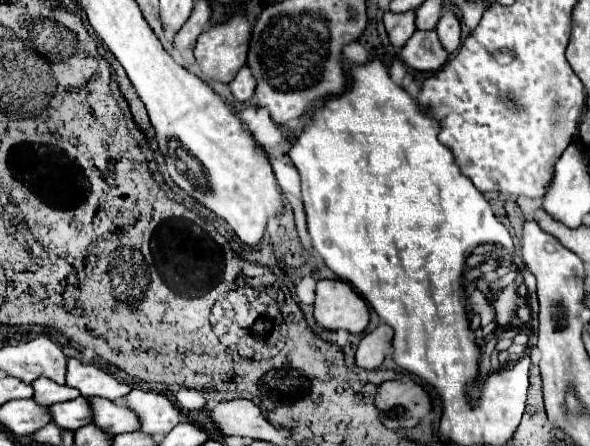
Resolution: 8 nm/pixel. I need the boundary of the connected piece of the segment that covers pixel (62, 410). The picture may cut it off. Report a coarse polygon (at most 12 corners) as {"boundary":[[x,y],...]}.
{"boundary":[[84,396],[52,404],[52,422],[76,430],[92,422]]}

